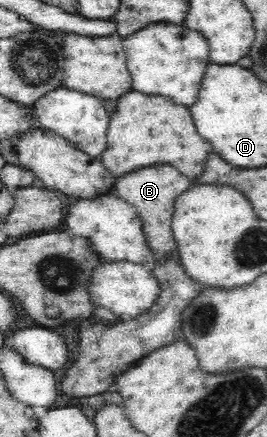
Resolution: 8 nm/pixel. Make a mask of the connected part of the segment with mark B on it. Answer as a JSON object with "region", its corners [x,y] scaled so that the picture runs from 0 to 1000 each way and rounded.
{"region":[[[596,378],[543,387],[513,387],[506,394],[453,403],[434,414],[423,444],[513,481],[528,499],[532,529],[543,531],[543,551],[558,558],[562,577],[592,595],[618,593],[633,579],[663,570],[663,549],[648,542],[644,497],[652,490],[652,469],[663,451],[685,446],[712,432],[719,412],[678,398],[648,378]]]}

